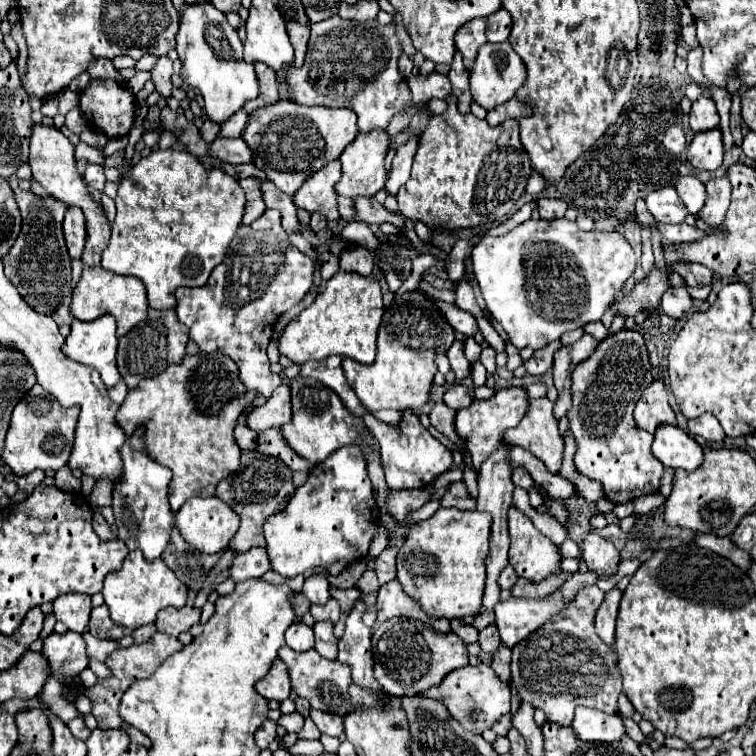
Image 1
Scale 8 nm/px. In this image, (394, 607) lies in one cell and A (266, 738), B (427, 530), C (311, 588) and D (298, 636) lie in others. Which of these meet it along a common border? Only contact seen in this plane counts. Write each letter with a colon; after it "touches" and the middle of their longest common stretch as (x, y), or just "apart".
A: apart
B: touches (418, 603)
C: apart
D: apart

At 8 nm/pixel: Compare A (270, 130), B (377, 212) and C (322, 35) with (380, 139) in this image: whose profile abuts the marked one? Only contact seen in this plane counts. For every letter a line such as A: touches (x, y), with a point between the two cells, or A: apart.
A: touches (348, 145)
B: touches (363, 195)
C: touches (372, 130)

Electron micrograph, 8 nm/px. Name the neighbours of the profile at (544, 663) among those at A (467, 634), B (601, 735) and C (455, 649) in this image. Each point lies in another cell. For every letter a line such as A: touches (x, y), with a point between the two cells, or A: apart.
A: apart
B: touches (591, 708)
C: apart

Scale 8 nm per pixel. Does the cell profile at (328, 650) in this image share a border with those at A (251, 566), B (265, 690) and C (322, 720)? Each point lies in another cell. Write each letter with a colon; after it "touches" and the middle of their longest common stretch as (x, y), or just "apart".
A: apart
B: apart
C: apart

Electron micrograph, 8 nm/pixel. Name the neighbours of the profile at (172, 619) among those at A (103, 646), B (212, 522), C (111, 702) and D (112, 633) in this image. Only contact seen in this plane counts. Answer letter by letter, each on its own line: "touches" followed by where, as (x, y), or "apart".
A: apart
B: apart
C: touches (166, 633)
D: apart

